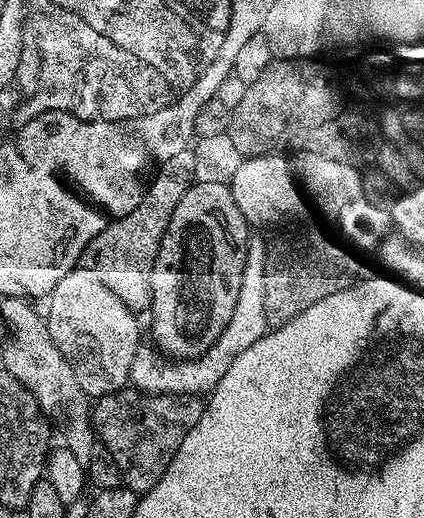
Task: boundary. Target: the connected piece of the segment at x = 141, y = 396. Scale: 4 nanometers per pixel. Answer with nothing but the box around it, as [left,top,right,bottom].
[90,388,205,496]

